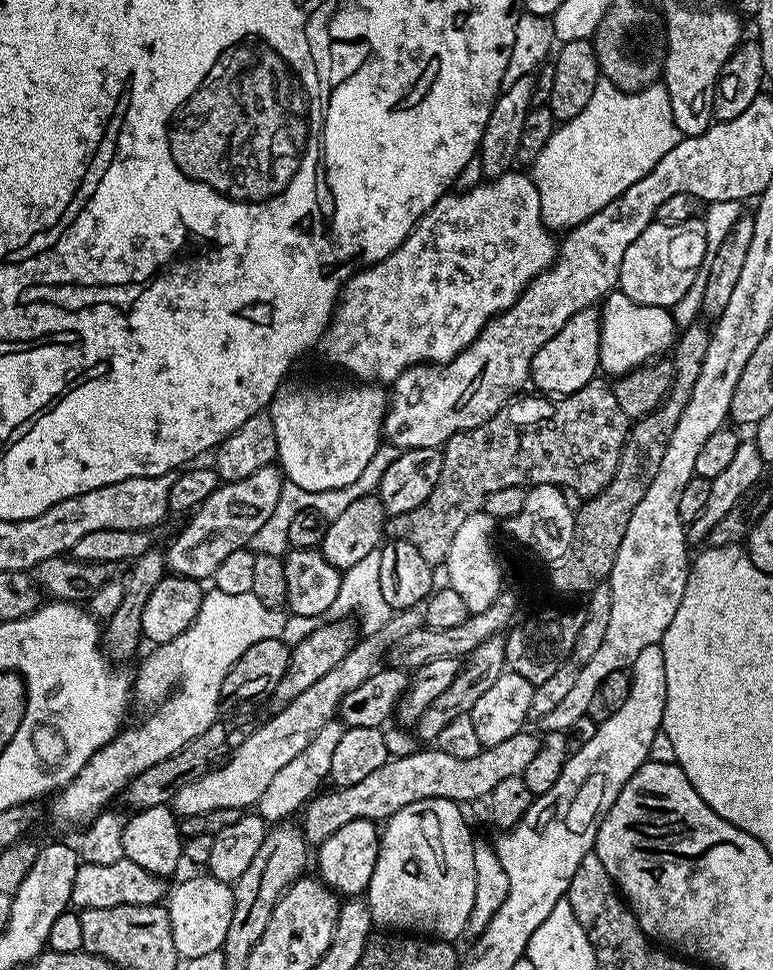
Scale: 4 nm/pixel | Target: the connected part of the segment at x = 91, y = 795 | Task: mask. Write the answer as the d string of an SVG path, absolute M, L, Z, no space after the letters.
M213 587L205 591L204 601L200 607L200 612L194 618L194 622L178 638L174 638L165 644L157 644L151 649L152 653L140 664L140 673L134 676L134 696L144 704L152 704L155 700L160 700L176 684L176 692L172 692L160 704L157 712L152 712L137 728L125 727L117 735L116 739L110 741L106 746L102 746L89 758L88 765L83 768L78 775L73 778L66 787L60 789L55 795L52 804L52 820L56 824L61 824L64 828L83 829L92 823L101 811L109 807L108 804L116 795L123 793L127 789L128 783L142 770L150 770L162 758L170 758L186 742L190 742L200 732L217 723L216 712L221 711L220 695L222 694L222 682L226 682L226 674L254 646L254 642L266 642L266 638L280 638L284 635L284 622L286 616L283 611L275 608L262 606L258 598L254 598L252 591L246 594L222 594L222 590Z

